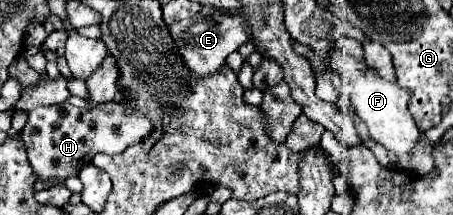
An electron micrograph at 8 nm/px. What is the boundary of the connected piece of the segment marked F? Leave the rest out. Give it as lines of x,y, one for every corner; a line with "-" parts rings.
335,51
329,55
329,69
339,73
341,89
349,93
351,103
353,103
357,115
367,123
371,137
377,143
381,143
385,149
391,149
397,155
399,169
411,171
409,151
419,141
419,129
407,109
407,103
411,97
407,93
407,89
401,89
401,85
397,85
397,81
385,81
383,77
377,77
377,73
373,73
373,69
369,69
369,65
365,65
365,61
355,59
343,51

